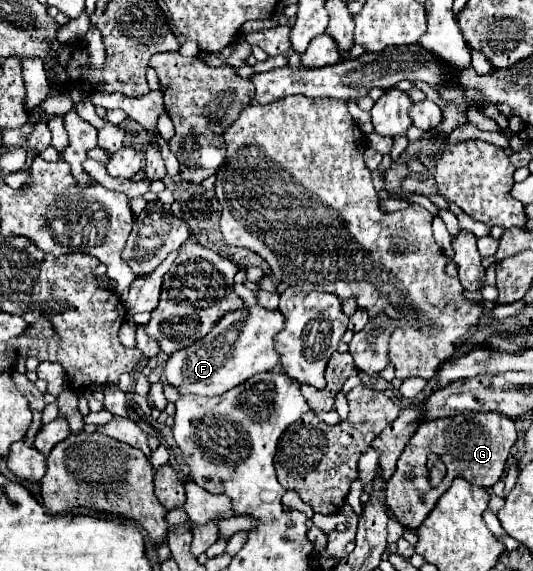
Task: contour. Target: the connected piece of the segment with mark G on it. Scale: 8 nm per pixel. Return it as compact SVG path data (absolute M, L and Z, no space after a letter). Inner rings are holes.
M468 413L468 415L456 415L436 421L426 421L418 427L418 431L412 435L408 445L404 447L396 471L388 481L388 505L394 513L394 517L408 529L418 529L428 513L434 509L440 495L450 487L452 479L460 475L480 487L492 487L500 481L504 473L506 459L510 455L510 447L516 443L516 427L514 421L500 415L500 413ZM430 453L438 453L446 463L446 477L444 481L434 489L428 485L428 471L426 471L426 457Z

